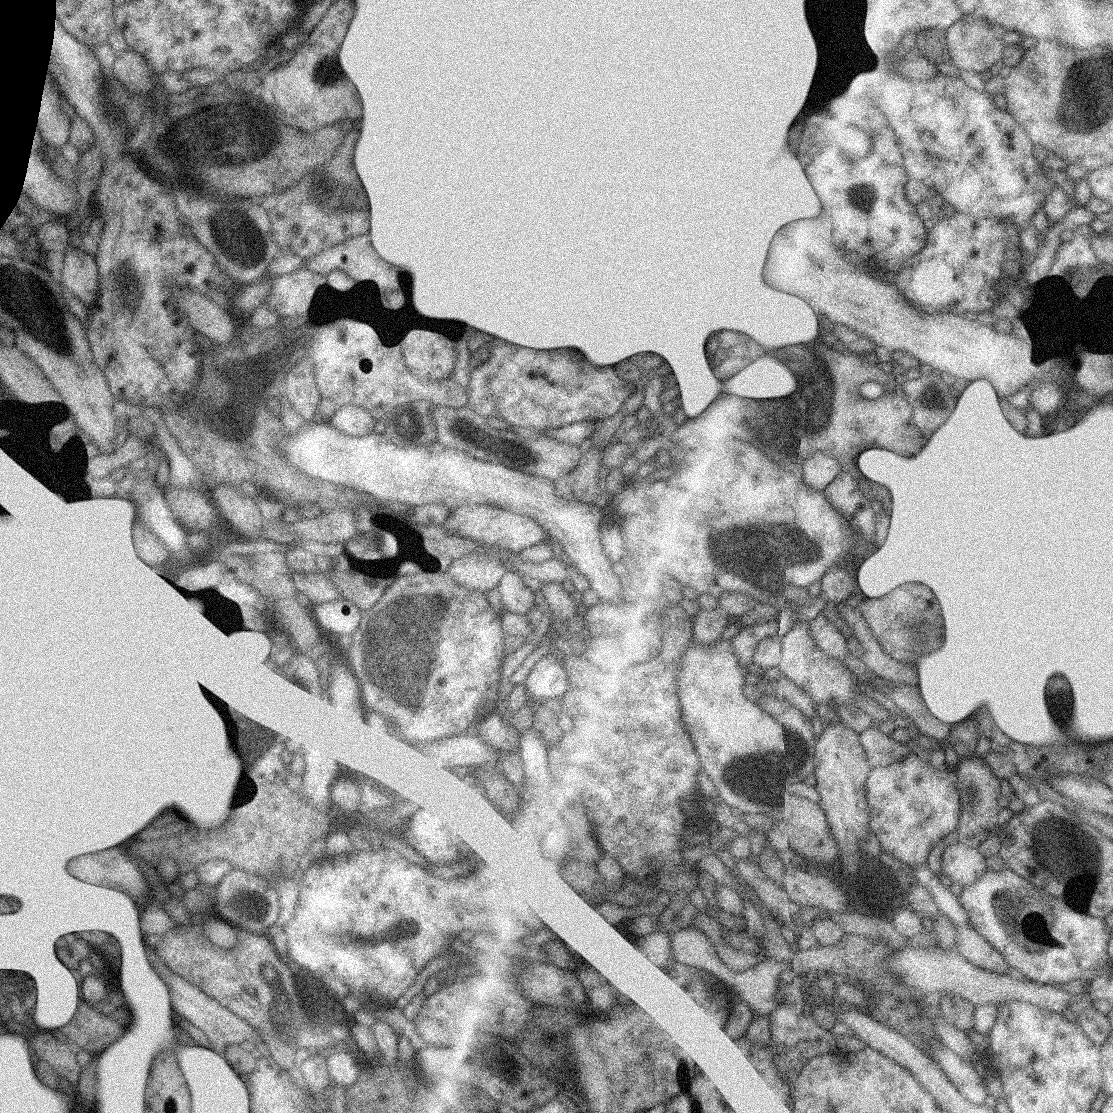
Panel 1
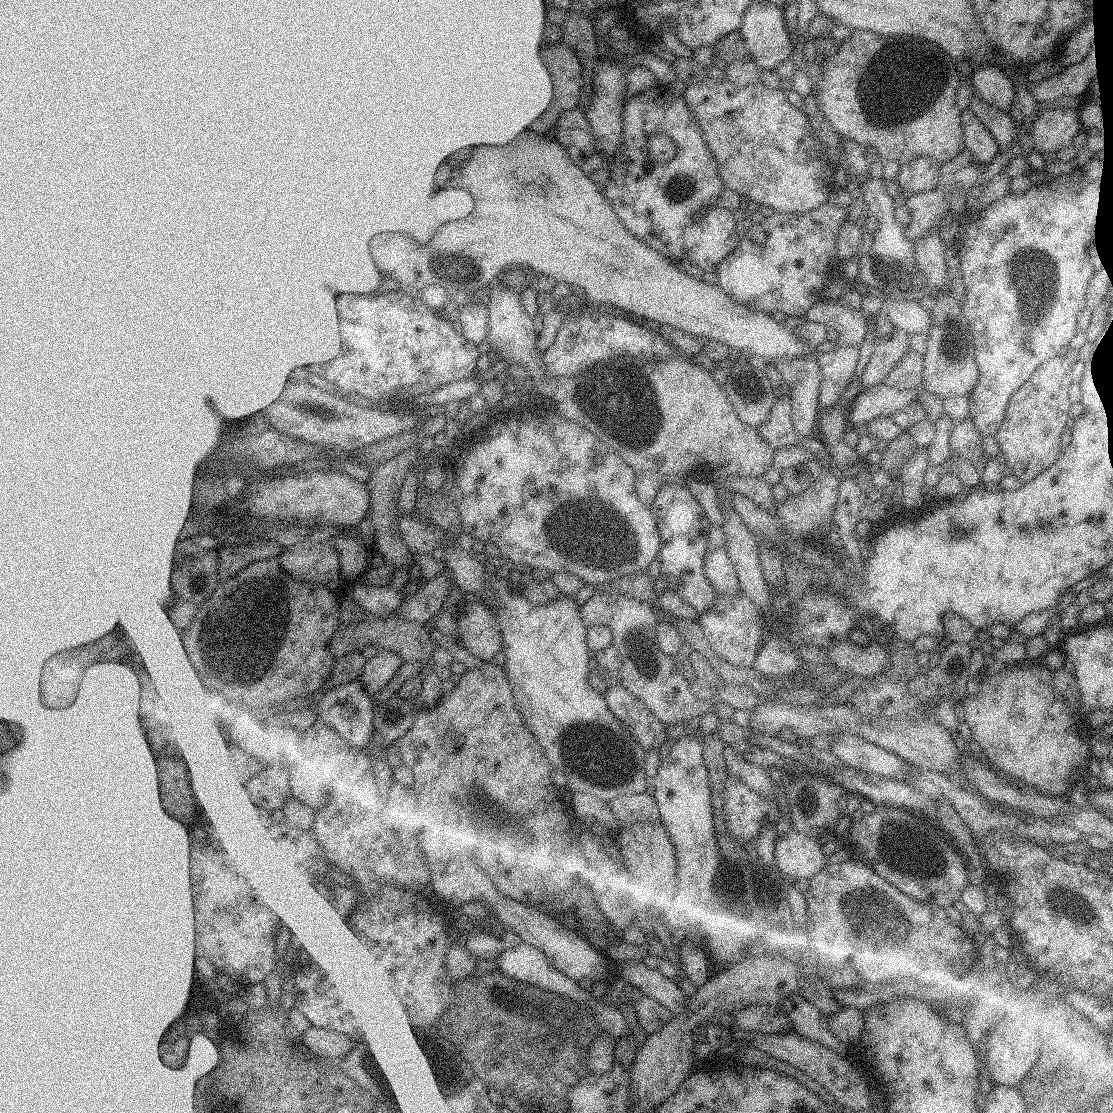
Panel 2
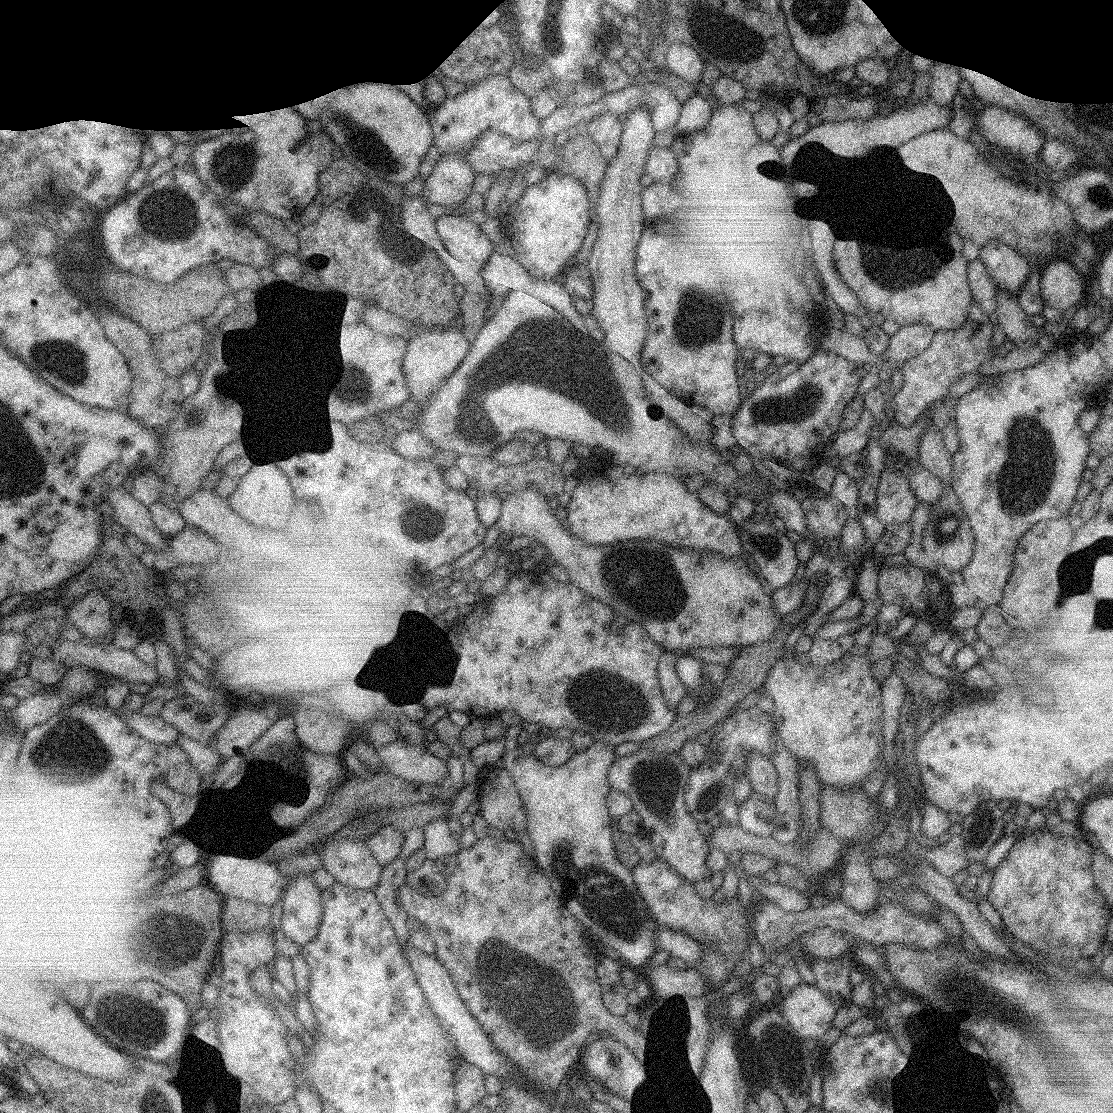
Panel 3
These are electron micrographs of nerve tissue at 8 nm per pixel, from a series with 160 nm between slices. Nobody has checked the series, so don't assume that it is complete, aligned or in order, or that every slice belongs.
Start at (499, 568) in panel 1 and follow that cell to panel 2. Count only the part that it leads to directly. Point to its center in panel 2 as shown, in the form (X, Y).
(319, 563)

